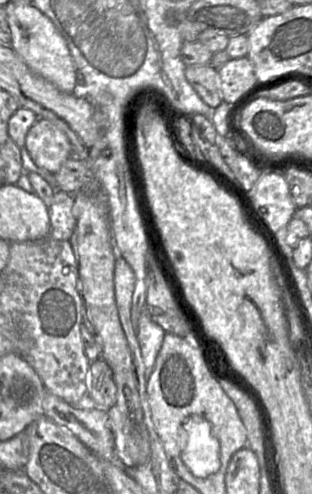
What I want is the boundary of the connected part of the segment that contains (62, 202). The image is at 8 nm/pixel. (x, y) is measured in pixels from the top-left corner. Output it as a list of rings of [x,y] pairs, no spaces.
[[[56,190],[48,207],[51,224],[50,235],[58,240],[71,240],[74,235],[76,221],[73,216],[73,196],[62,190]]]

